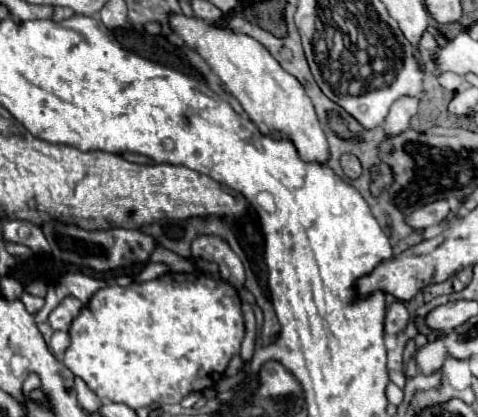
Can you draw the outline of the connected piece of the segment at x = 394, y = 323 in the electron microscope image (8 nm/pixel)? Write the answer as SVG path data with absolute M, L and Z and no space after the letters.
M395 300L385 314L385 334L401 334L409 322L409 312L403 302Z

